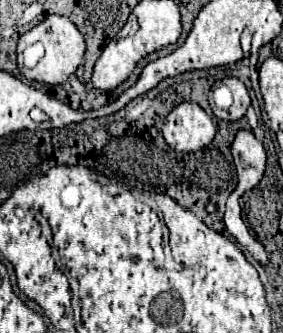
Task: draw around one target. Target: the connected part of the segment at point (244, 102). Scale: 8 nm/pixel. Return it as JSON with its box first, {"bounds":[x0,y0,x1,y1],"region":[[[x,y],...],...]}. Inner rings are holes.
{"bounds":[209,78,250,120],"region":[[[224,78],[224,80],[217,81],[214,84],[211,93],[216,86],[221,84],[228,86],[228,88],[232,90],[234,102],[232,102],[232,106],[230,106],[228,110],[220,110],[220,108],[216,108],[212,95],[210,94],[209,104],[212,112],[214,112],[218,118],[222,118],[222,120],[240,120],[240,118],[246,114],[246,110],[250,108],[250,96],[248,96],[246,86],[244,86],[244,84],[242,84],[238,78]]]}

